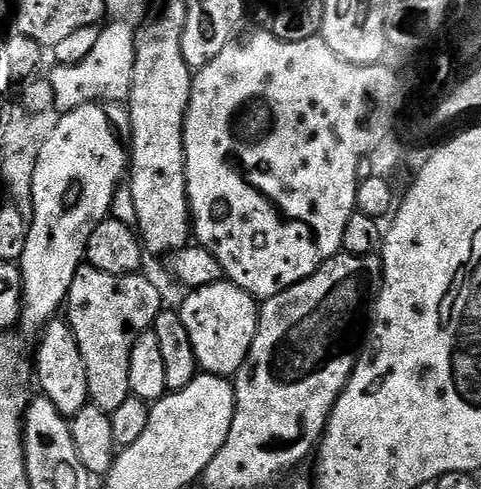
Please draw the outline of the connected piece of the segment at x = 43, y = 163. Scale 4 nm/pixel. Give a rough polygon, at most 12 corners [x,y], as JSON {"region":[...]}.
{"region":[[120,102],[60,116],[39,149],[19,328],[66,306],[131,155]]}

